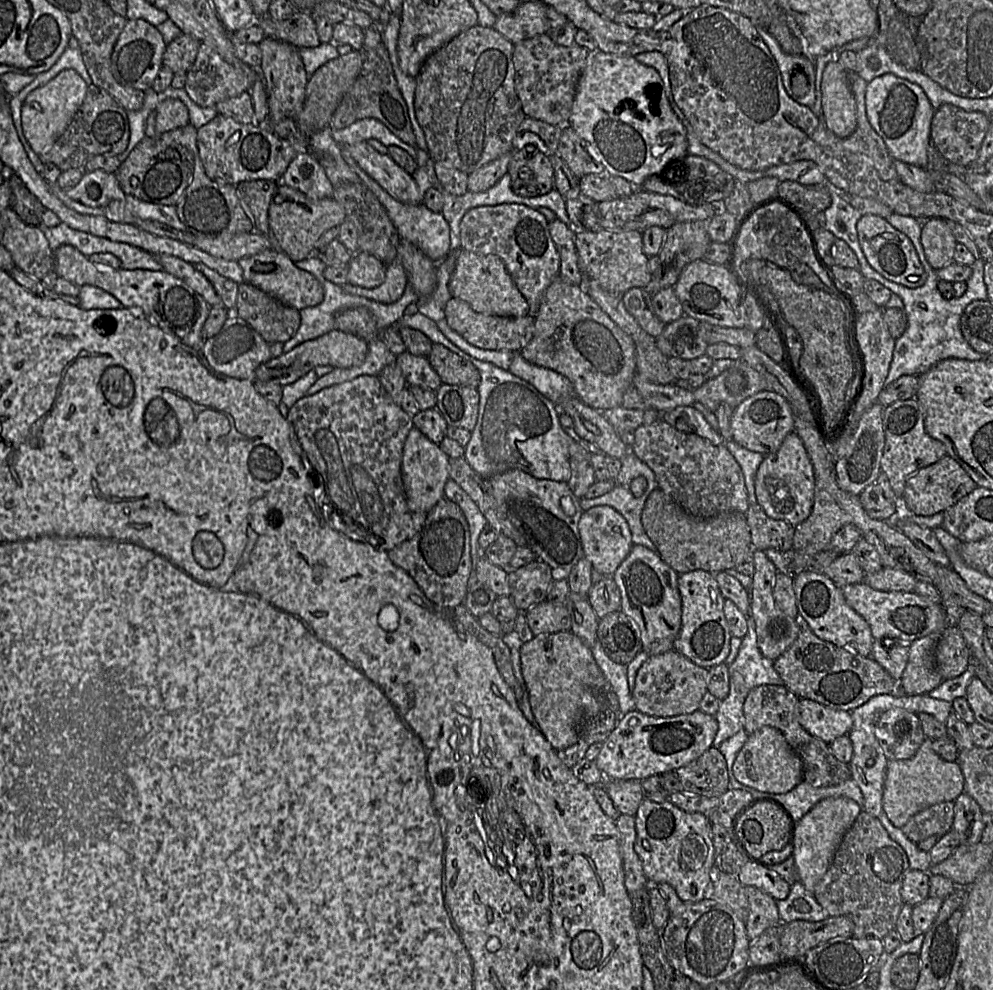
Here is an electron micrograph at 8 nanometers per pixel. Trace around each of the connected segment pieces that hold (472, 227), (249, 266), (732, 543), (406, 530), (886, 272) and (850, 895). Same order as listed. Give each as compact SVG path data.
M517 203L495 206L479 206L467 211L460 221L460 248L501 258L509 275L529 304L529 315L536 316L542 296L547 287L559 275L560 255L549 231L549 221L538 210Z
M272 247L237 261L243 270L244 283L249 283L282 303L297 310L318 305L323 300L323 288L308 271L299 269L284 252Z
M661 489L649 495L641 522L659 557L678 574L701 569L711 573L732 569L747 561L753 561L754 549L746 515L725 512L712 518L697 518L687 513Z
M362 375L304 396L289 408L286 419L302 450L307 474L315 482L315 500L328 524L332 516L349 518L376 536L380 542L377 548L387 552L422 528L427 513L409 509L401 475L404 443L414 427L412 416L392 400L377 376Z
M873 214L863 215L858 220L856 228L862 250L873 269L888 280L909 288L924 285L927 273L912 241L906 234L894 228L886 218Z
M862 810L844 834L827 872L814 888L813 897L830 916L844 915L852 919L854 923L852 937L873 937L882 940L895 929L904 904L900 889L908 870L909 861L902 847L890 838L877 818Z

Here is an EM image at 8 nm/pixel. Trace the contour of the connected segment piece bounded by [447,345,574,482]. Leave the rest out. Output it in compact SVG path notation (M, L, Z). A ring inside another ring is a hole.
M453 345L447 348L476 366L481 375L477 387L479 392L479 413L475 428L471 431L471 439L465 446L464 458L470 466L483 478L503 473L508 470L521 470L539 479L551 479L567 482L571 476L569 463L569 447L574 440L563 430L559 422L559 409L531 383L495 366L494 364L460 352Z

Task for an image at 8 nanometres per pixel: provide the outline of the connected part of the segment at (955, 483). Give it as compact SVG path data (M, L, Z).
M946 455L936 463L909 476L904 486L901 507L904 513L932 516L944 512L976 488L976 483L952 457Z

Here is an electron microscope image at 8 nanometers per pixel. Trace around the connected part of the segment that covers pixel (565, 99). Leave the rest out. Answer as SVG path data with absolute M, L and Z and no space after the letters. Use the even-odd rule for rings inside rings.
M548 33L515 44L512 55L514 83L526 116L552 125L566 117L572 97L575 98L577 83L589 54L589 49L578 44L571 46L556 44ZM552 103L557 105L555 109L557 113L552 112Z

